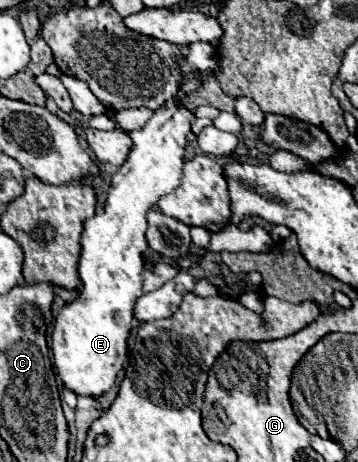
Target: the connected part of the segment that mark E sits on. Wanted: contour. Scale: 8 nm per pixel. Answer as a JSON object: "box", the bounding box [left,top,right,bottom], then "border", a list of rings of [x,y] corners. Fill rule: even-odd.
{"box":[50,42,220,396],"border":[[[192,42],[182,48],[182,58],[176,60],[182,80],[178,94],[168,98],[144,128],[126,132],[132,140],[128,160],[112,176],[104,212],[84,222],[80,238],[82,252],[78,262],[78,276],[82,288],[78,298],[68,302],[56,316],[50,336],[50,350],[54,366],[64,386],[76,394],[102,396],[108,392],[122,370],[126,360],[126,340],[132,328],[132,308],[142,296],[142,254],[146,252],[146,214],[158,202],[160,196],[176,190],[182,178],[184,148],[188,144],[194,112],[188,106],[178,106],[194,90],[202,86],[202,76],[214,76],[220,72],[220,48],[210,42]]]}

